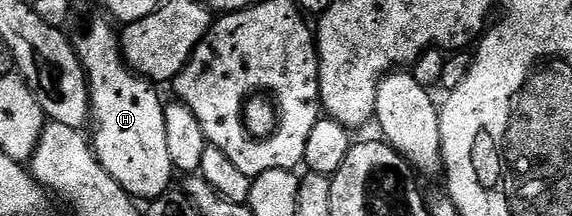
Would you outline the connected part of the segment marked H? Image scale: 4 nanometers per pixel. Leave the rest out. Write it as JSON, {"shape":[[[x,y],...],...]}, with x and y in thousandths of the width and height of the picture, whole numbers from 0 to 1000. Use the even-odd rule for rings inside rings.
{"shape":[[[175,74],[177,83],[163,83],[157,102],[149,102],[135,139],[135,176],[131,171],[131,227],[135,241],[135,273],[142,282],[142,306],[149,324],[149,352],[152,366],[152,412],[156,421],[156,523],[159,532],[159,602],[163,583],[163,620],[159,616],[159,676],[168,708],[171,745],[180,759],[180,778],[187,778],[187,796],[196,815],[203,843],[210,852],[220,889],[234,926],[266,926],[276,917],[290,880],[297,875],[304,856],[302,819],[306,819],[306,792],[299,759],[299,718],[292,708],[292,574],[288,569],[288,495],[290,477],[281,472],[281,454],[274,440],[276,403],[269,384],[262,380],[259,361],[247,356],[245,343],[236,343],[219,301],[212,255],[208,218],[208,157],[201,134],[198,144],[199,106],[192,97],[189,79]]]}

